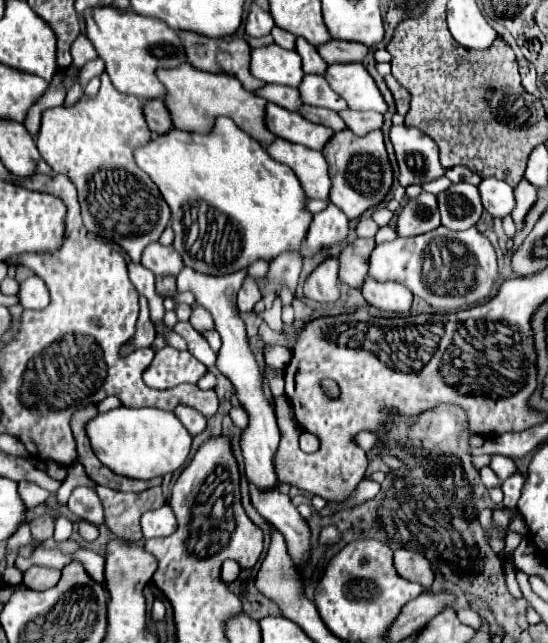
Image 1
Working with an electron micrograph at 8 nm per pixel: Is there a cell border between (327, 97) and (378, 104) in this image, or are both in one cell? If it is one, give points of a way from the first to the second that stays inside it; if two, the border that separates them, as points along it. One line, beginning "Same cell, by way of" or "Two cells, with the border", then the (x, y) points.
Two cells, with the border (326, 77), (328, 84), (334, 89), (334, 92), (337, 92), (342, 98), (344, 98), (344, 100), (346, 100), (348, 108)

